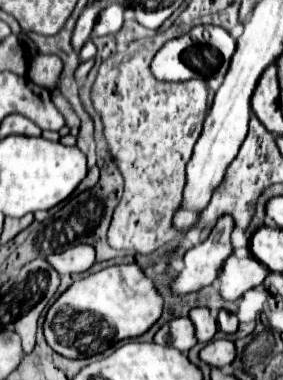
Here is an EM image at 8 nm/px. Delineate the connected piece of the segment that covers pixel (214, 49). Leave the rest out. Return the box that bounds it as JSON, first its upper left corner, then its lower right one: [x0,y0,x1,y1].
[152,26,236,82]

